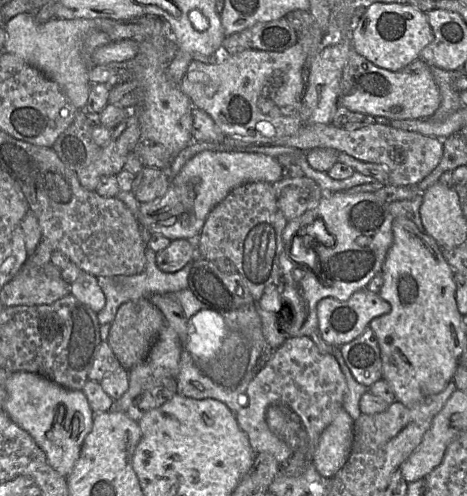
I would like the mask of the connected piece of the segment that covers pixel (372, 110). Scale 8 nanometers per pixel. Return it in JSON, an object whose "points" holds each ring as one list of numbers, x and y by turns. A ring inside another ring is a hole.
{"points":[[351,40,351,50,340,80,337,105,390,120,430,118,441,104,440,91,430,68,420,57,399,71,389,71,359,55,353,49]]}

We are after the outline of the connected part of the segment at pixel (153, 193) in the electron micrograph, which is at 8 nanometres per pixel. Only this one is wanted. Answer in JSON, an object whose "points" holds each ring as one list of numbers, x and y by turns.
{"points":[[144,167,134,180,132,193,140,203,161,198,168,190,170,176,167,171,155,167]]}

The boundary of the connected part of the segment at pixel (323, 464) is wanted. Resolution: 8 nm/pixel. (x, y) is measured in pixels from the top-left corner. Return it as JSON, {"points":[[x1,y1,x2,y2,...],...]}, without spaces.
{"points":[[342,408,322,432,313,456,313,464,321,476,332,478,346,464,354,440,354,422]]}

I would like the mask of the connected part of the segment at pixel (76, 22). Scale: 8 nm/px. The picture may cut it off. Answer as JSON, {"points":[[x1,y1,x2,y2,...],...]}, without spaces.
{"points":[[23,12,13,17,4,27,7,33,4,51,12,53,40,70,56,82,69,101,84,109,91,89,89,69,82,61,82,41,91,30,109,32,117,20,109,18,54,18,38,23,34,13]]}

